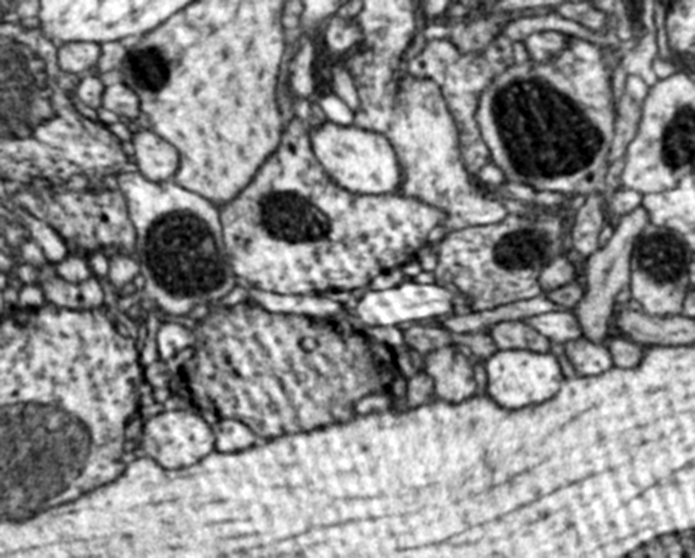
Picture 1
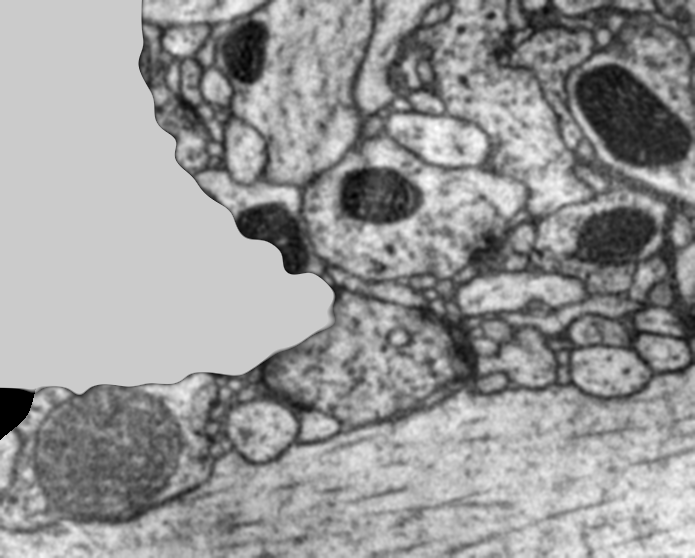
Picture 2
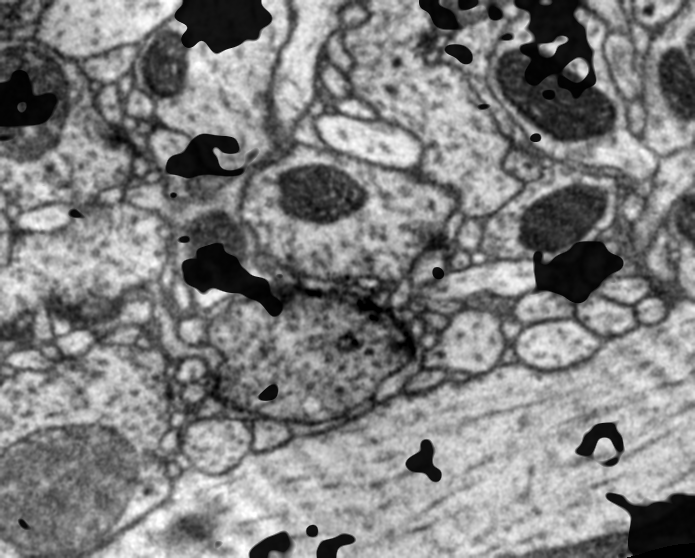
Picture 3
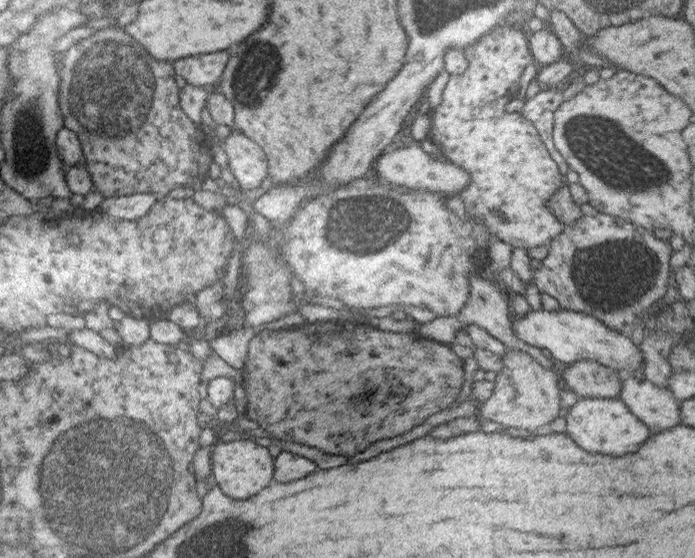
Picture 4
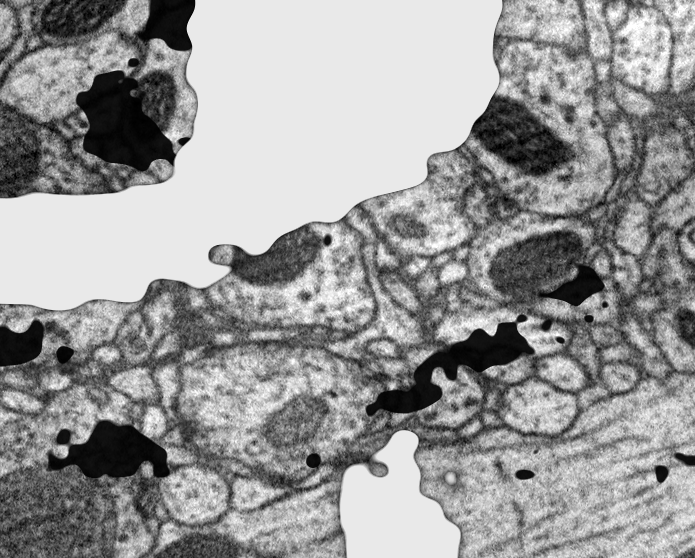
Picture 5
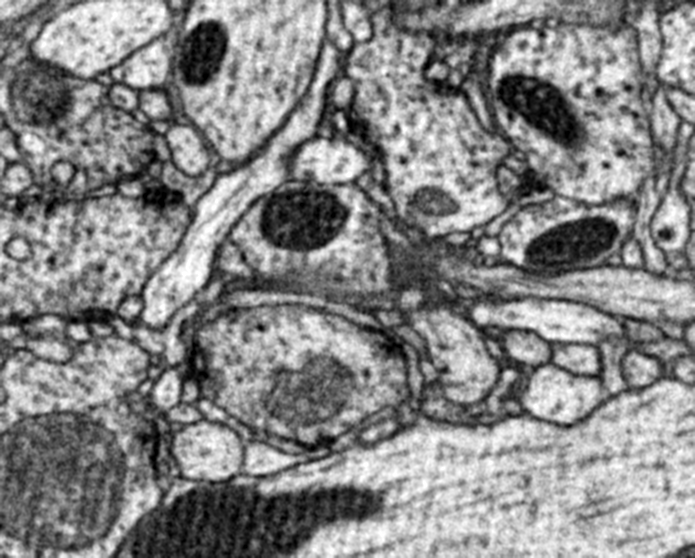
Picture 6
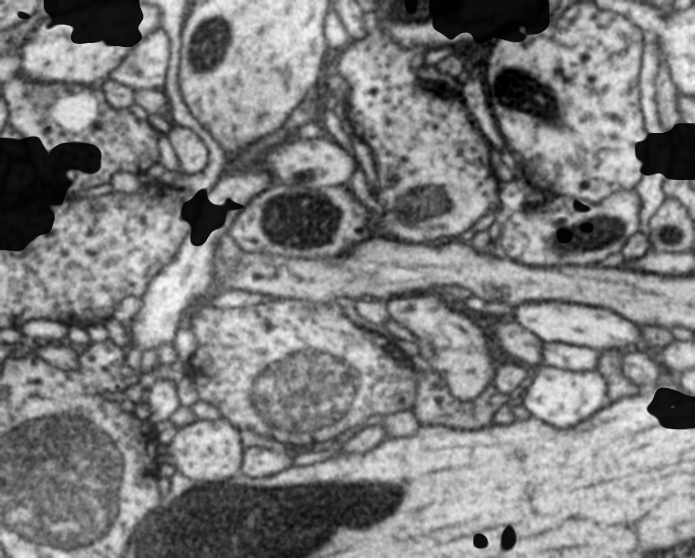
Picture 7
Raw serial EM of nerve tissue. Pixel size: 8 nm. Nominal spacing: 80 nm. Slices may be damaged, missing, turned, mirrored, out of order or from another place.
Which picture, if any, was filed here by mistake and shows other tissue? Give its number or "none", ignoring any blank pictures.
none

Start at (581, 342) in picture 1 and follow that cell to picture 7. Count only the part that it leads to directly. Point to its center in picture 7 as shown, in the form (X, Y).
(569, 357)

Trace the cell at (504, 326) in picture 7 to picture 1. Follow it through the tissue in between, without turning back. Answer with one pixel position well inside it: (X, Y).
(509, 335)

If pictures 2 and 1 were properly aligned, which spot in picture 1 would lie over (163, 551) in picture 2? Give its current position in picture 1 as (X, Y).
(67, 555)

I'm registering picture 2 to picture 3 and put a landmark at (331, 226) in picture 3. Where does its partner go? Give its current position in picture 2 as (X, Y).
(382, 227)

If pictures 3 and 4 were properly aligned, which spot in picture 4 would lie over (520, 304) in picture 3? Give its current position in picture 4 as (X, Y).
(577, 371)

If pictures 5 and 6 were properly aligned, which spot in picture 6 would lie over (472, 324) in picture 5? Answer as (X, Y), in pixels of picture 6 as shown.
(498, 305)

